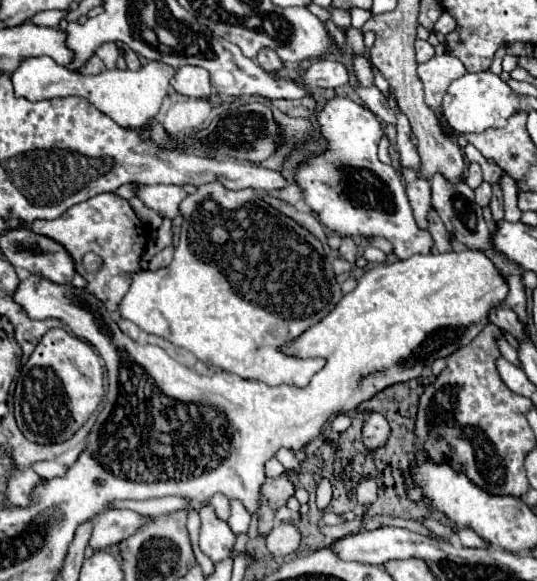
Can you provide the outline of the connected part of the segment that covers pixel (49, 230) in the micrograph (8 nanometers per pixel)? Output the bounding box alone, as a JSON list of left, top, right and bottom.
[22,193,148,313]

